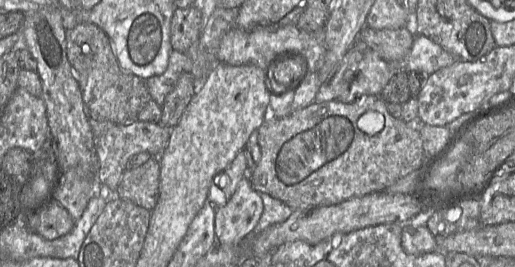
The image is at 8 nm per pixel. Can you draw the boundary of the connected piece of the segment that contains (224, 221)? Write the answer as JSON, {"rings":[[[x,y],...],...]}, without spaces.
{"rings":[[[245,177],[226,205],[216,210],[215,234],[218,245],[235,246],[251,236],[263,210],[260,193]]]}

